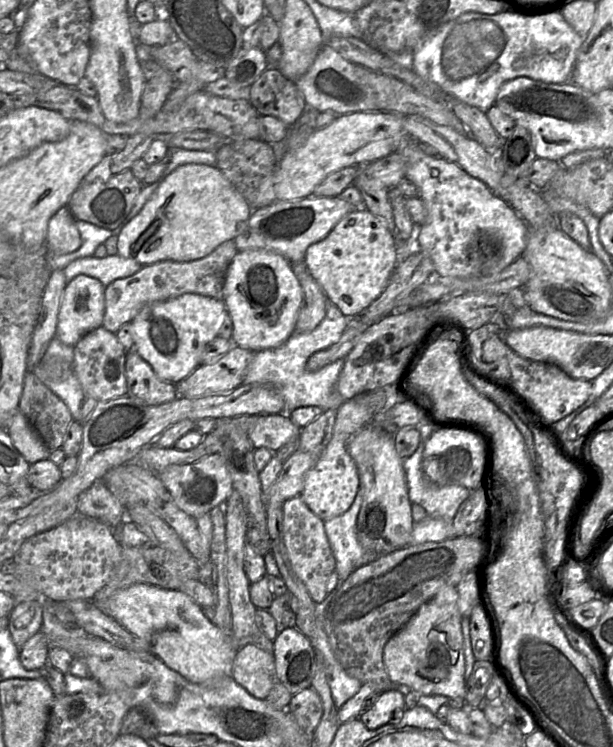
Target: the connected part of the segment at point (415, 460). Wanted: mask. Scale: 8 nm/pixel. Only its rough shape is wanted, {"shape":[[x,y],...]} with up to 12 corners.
{"shape":[[434,421],[416,428],[419,447],[403,459],[409,499],[428,516],[452,521],[472,490],[440,487],[422,470]]}

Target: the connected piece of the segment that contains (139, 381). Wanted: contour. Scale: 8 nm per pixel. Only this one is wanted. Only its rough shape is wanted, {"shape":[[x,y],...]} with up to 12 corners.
{"shape":[[133,347],[126,356],[128,395],[147,405],[179,397]]}

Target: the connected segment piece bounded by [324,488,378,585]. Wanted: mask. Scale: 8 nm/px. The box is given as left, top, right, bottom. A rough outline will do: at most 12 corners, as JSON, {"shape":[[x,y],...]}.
{"shape":[[359,488],[346,512],[324,521],[339,585],[378,558],[358,539]]}

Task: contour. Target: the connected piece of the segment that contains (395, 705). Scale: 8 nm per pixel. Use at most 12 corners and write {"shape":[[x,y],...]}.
{"shape":[[389,689],[359,719],[370,730],[400,720],[405,695]]}

